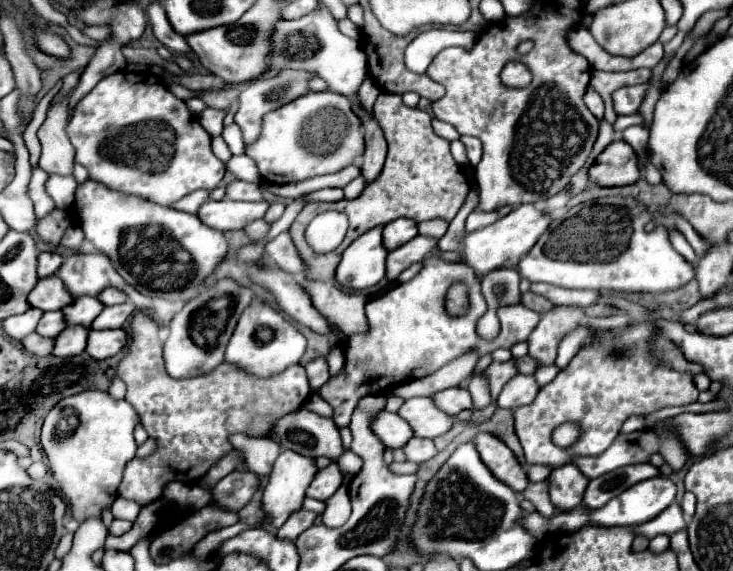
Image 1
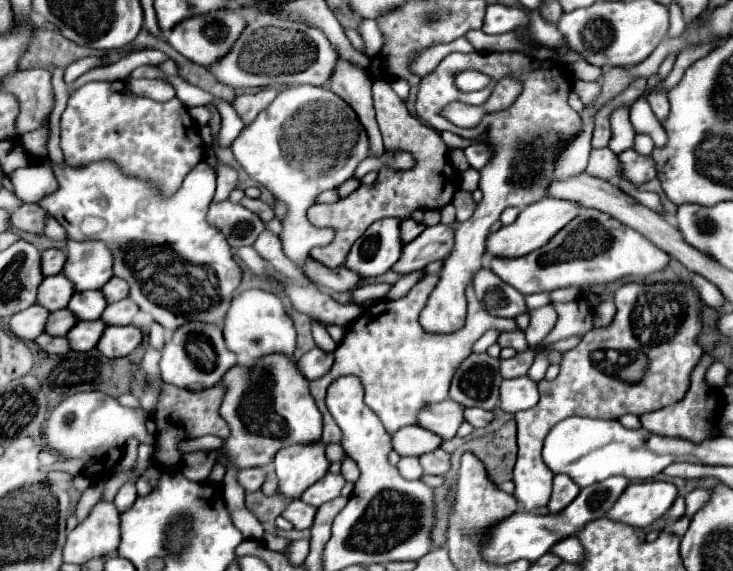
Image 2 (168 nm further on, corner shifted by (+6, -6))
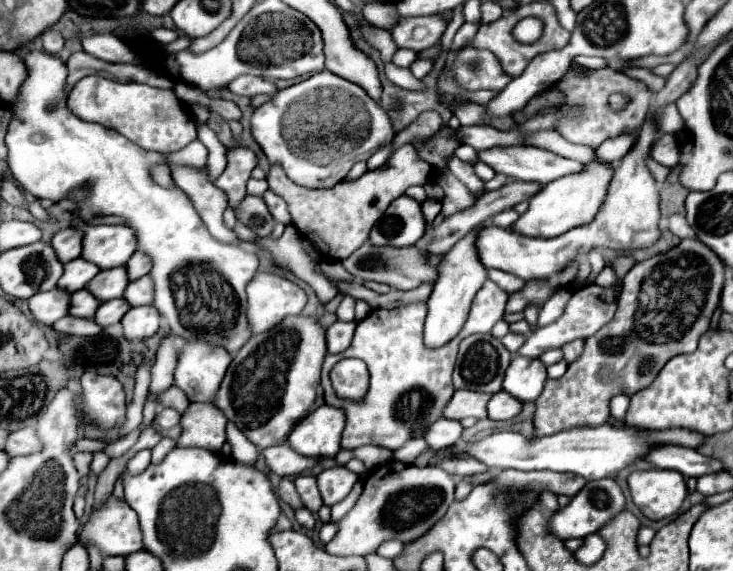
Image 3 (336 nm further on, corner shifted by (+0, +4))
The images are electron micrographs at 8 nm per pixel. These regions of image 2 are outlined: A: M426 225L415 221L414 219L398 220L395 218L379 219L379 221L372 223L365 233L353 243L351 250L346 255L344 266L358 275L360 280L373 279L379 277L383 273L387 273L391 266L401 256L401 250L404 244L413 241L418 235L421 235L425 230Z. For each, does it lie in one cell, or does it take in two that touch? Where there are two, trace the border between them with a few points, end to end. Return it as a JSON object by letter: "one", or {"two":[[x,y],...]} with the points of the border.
{"A":{"two":[[401,220],[398,225],[398,237],[404,243]]}}

